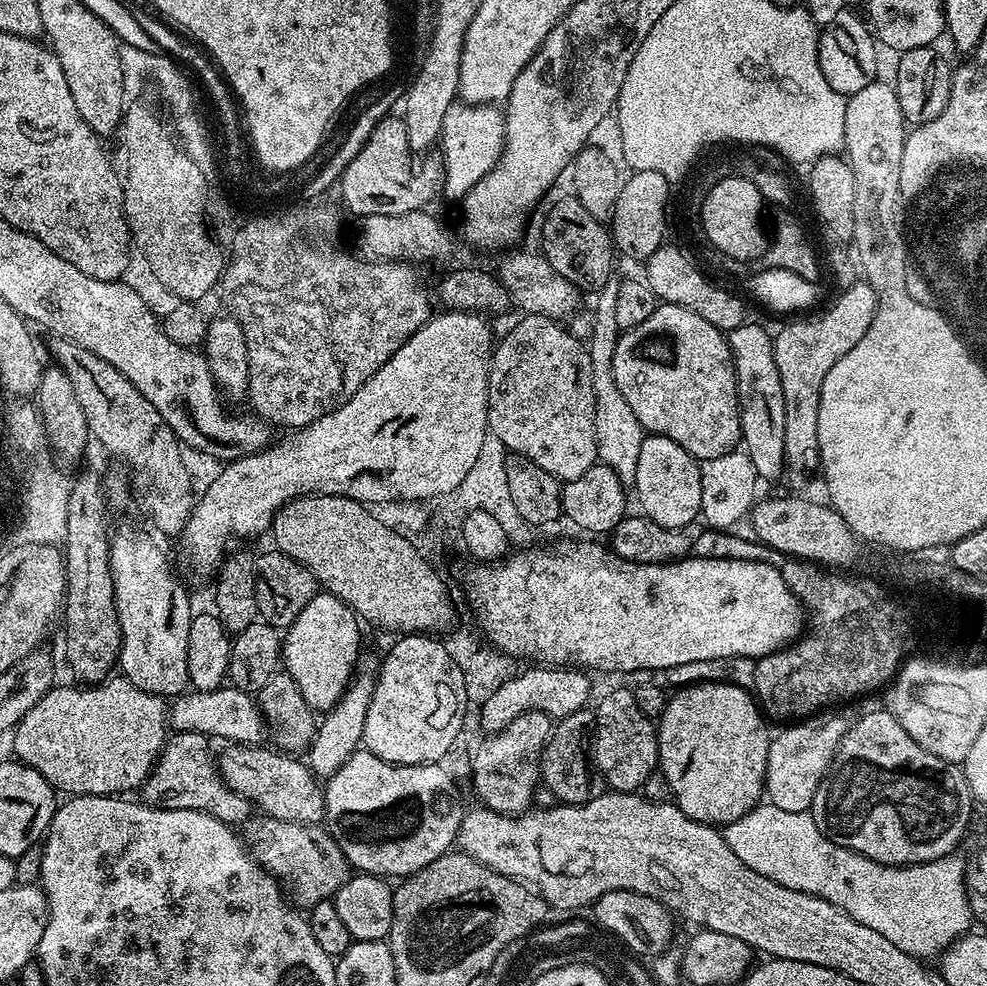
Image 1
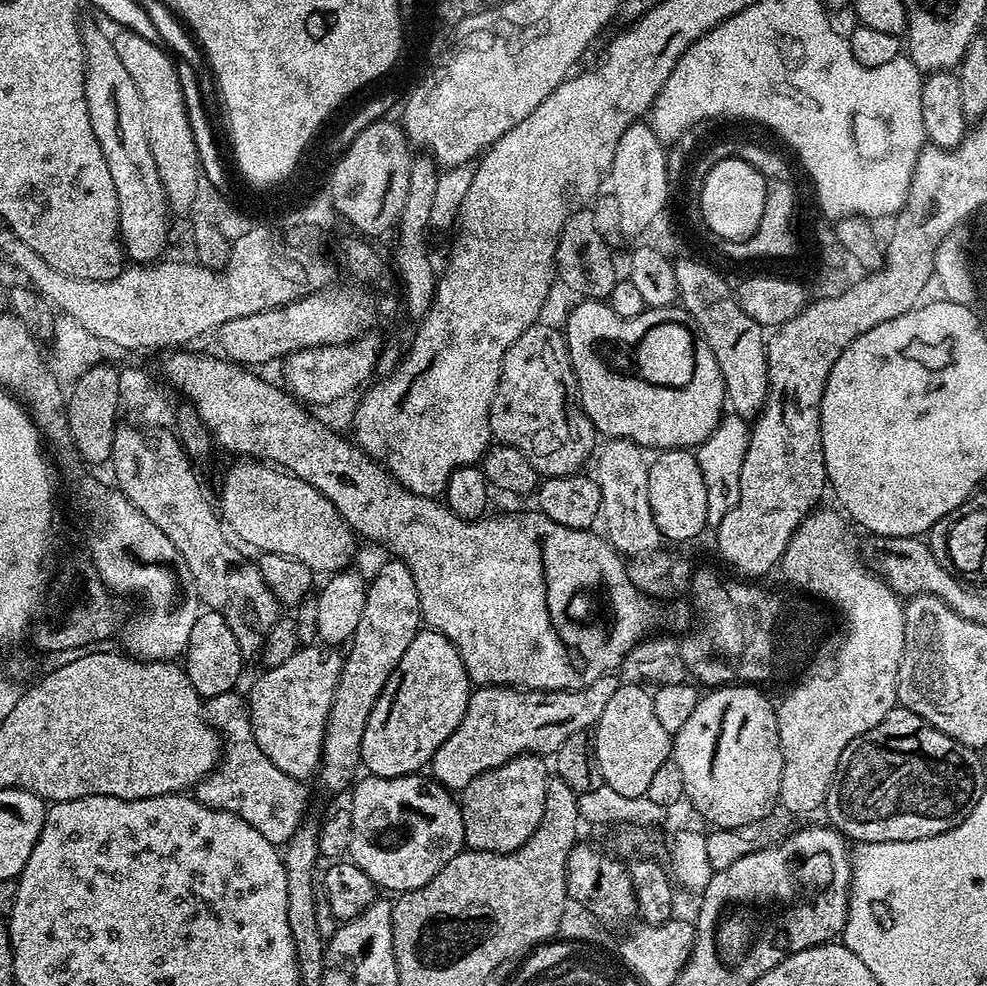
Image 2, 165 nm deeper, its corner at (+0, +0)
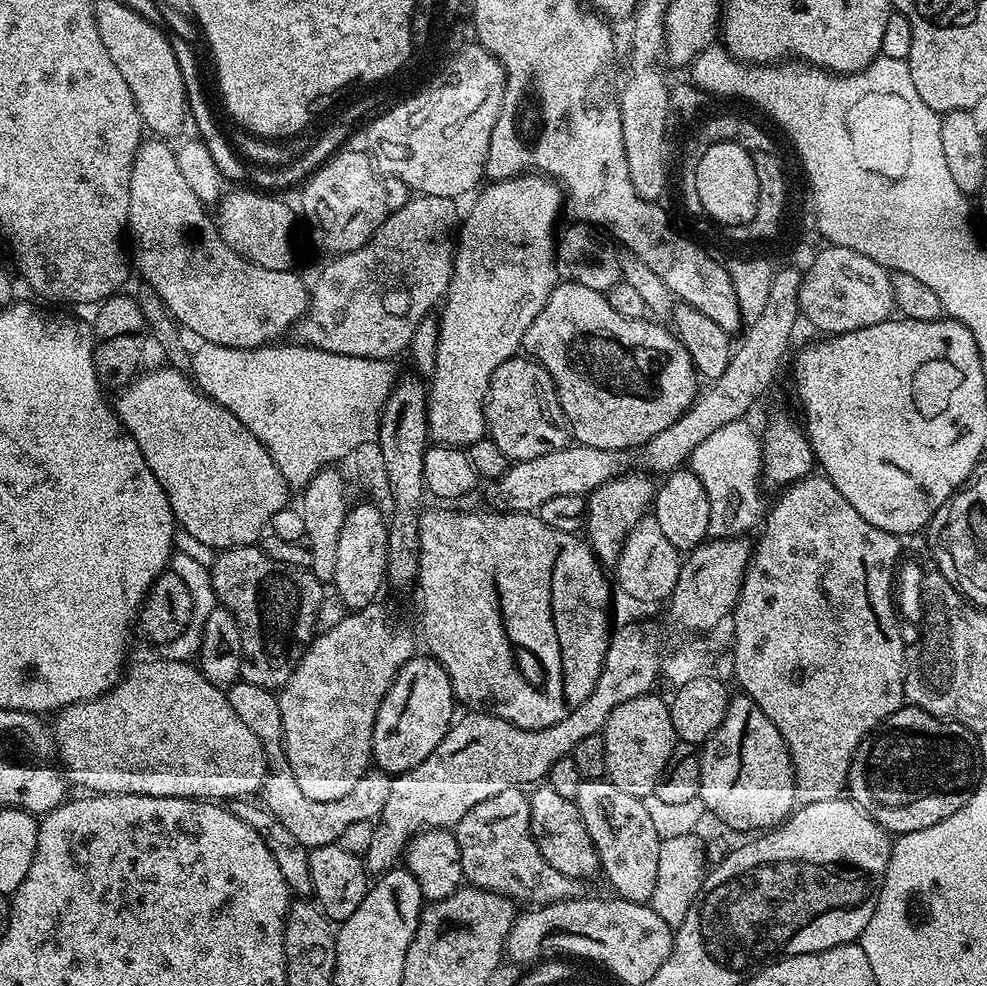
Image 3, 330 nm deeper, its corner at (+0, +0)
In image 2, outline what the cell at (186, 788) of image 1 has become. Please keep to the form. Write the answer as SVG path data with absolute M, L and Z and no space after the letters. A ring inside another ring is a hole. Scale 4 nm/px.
M233 690L227 695L209 699L204 704L205 718L222 737L222 755L220 763L204 779L195 784L194 799L208 808L219 812L229 812L242 818L242 822L254 826L254 830L258 830L258 834L262 834L266 838L266 842L283 846L294 834L294 830L298 830L301 824L305 823L304 811L308 808L308 792L300 785L303 783L297 777L278 770L278 766L274 766L274 762L270 762L270 758L266 758L266 754L262 754L262 746L258 746L258 742L254 738L245 697L239 696L238 693L239 691Z

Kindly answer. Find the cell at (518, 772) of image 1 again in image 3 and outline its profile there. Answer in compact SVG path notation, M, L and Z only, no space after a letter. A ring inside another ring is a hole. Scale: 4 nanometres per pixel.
M517 786L478 802L474 810L466 810L454 825L458 850L462 854L464 880L473 888L485 888L506 896L513 902L525 900L528 906L543 906L581 895L581 885L558 874L538 850L530 826L529 793Z

